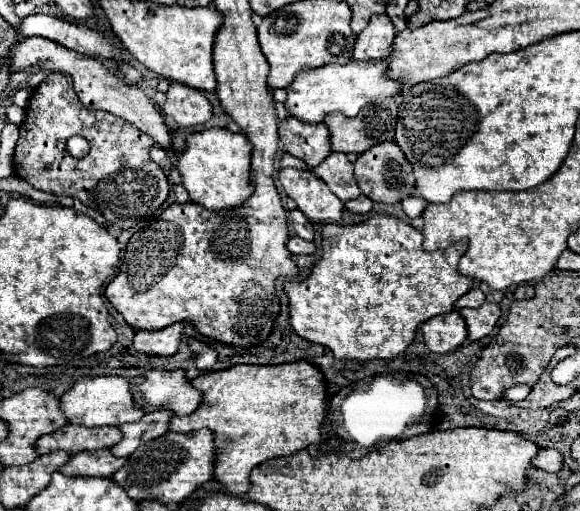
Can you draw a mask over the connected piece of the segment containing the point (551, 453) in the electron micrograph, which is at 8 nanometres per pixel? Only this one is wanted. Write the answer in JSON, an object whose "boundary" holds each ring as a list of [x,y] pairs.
{"boundary":[[[541,448],[537,458],[533,460],[533,466],[543,468],[547,472],[559,472],[563,468],[563,458],[561,458],[561,454],[557,454],[557,450]]]}

